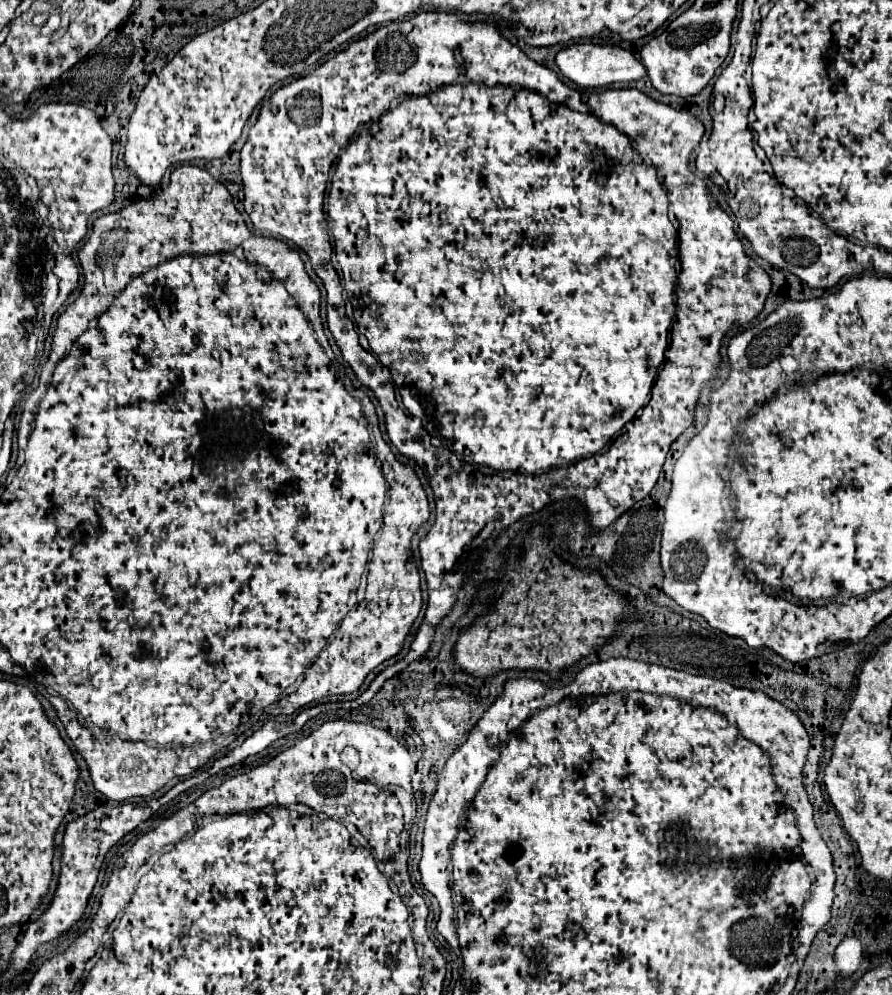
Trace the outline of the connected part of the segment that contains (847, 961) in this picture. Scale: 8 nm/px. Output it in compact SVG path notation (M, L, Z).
M847 937L839 943L839 947L835 949L835 963L837 963L837 971L841 975L851 975L857 971L859 963L863 957L863 945L857 937Z

